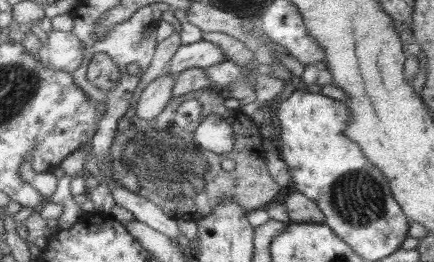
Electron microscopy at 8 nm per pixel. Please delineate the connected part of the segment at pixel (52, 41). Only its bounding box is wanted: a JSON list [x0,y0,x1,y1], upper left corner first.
[38,31,85,73]

